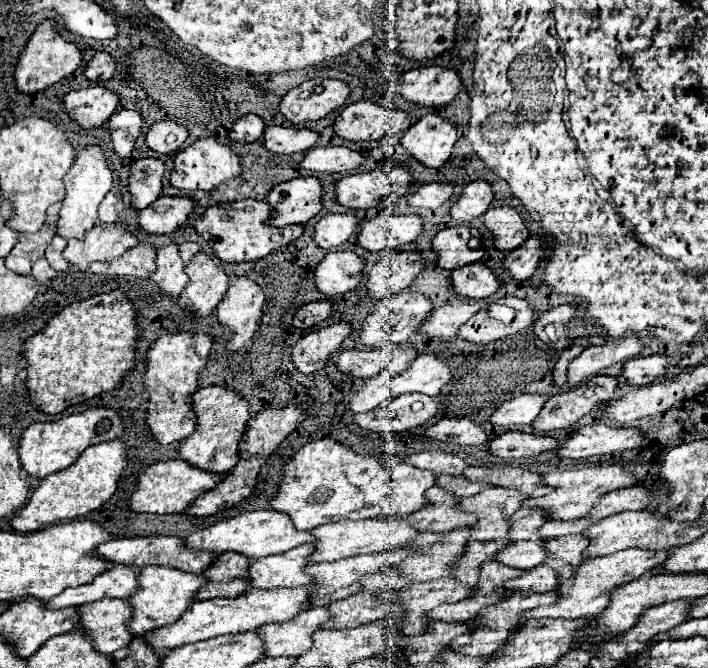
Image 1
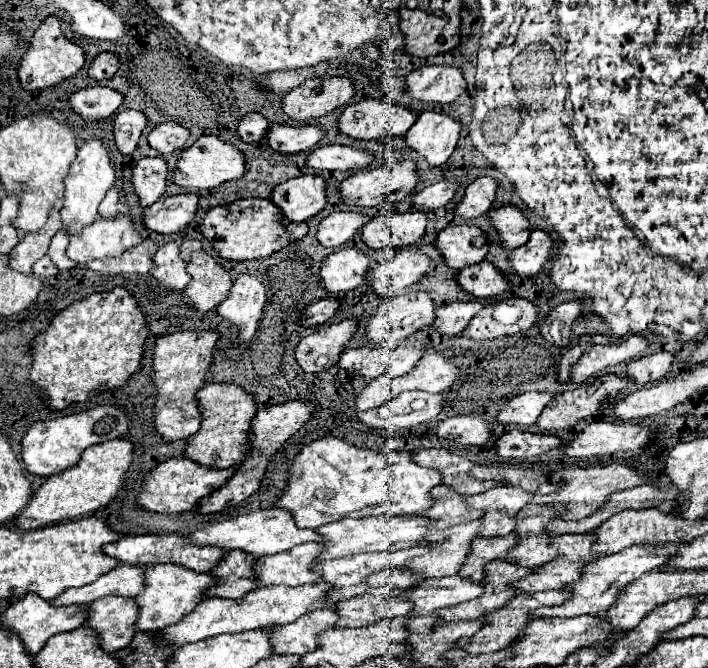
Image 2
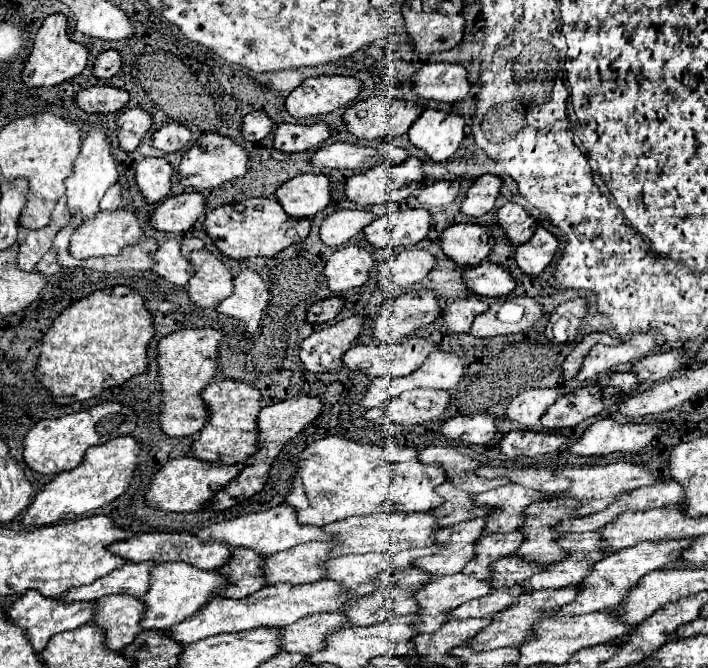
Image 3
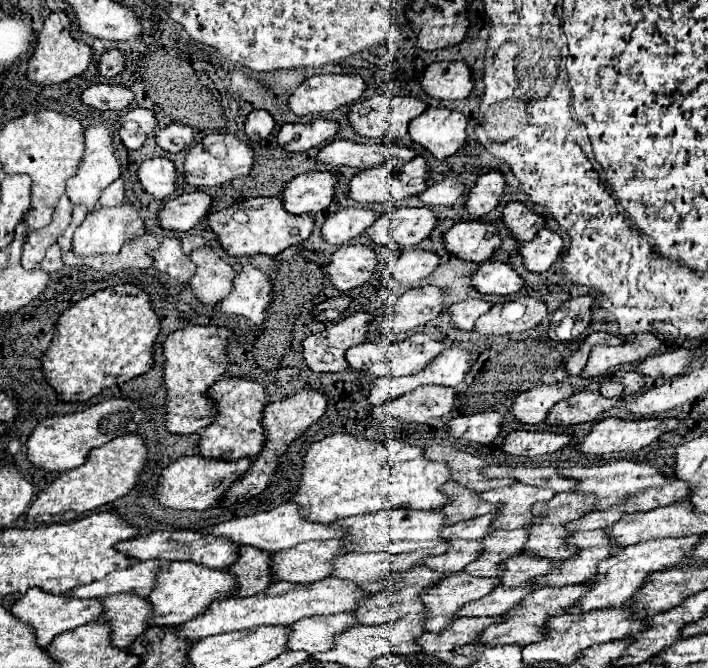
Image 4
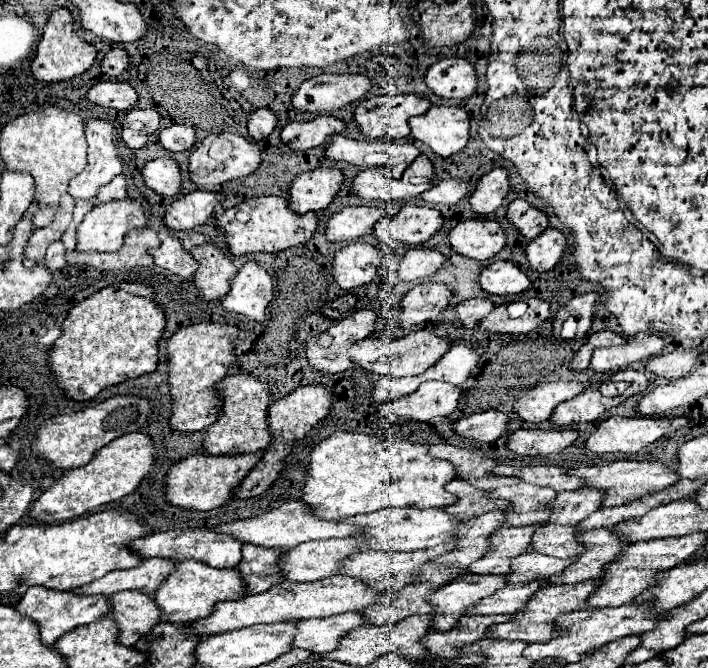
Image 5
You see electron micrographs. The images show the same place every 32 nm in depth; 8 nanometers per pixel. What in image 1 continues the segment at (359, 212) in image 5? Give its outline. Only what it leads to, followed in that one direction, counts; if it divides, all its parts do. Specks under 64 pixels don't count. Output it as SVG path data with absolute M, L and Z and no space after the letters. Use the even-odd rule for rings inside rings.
M326 214L314 226L314 242L324 248L332 250L342 246L360 226L360 220L352 214Z

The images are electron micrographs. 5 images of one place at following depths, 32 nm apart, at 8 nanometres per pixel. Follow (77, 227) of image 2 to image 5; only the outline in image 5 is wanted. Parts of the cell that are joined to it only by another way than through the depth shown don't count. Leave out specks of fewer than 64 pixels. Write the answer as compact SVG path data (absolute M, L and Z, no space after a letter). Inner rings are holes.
M88 120L86 142L88 142L88 164L84 170L68 182L68 194L74 200L94 200L100 186L122 174L122 162L116 156L114 126L106 120Z

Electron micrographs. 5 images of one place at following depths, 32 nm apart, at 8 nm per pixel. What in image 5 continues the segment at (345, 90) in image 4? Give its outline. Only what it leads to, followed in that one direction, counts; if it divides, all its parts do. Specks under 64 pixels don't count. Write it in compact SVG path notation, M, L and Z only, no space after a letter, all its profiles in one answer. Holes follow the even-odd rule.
M320 74L302 82L292 96L292 106L298 112L332 112L358 102L368 90L370 80L362 74Z

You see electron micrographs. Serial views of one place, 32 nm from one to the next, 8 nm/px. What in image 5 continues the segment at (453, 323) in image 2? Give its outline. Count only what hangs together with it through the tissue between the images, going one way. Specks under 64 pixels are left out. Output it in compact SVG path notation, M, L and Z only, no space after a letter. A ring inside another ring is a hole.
M470 298L470 300L464 300L464 302L460 302L460 304L454 306L456 320L464 328L474 328L476 326L476 320L480 320L488 312L492 312L494 306L496 304L490 302L488 298Z

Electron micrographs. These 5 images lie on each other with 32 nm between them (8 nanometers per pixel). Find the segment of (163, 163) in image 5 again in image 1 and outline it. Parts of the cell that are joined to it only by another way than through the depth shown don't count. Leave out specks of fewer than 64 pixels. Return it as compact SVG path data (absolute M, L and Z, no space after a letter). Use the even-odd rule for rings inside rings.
M138 158L136 162L132 162L128 190L132 194L134 210L146 208L160 196L164 174L166 174L166 166L158 158Z

